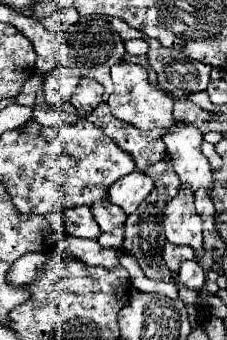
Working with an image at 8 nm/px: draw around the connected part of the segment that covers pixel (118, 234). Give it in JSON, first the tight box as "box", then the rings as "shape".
{"box":[98,230,124,248],"shape":[[[114,230],[114,232],[108,232],[108,234],[100,234],[98,237],[100,246],[108,246],[108,248],[120,246],[122,240],[124,240],[124,232],[122,230]]]}

